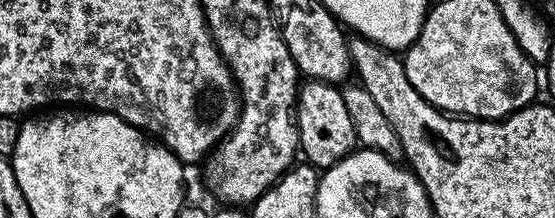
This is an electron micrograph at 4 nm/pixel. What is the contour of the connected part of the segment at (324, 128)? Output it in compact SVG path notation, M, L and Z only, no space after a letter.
M309 80L300 85L297 94L297 143L304 159L318 170L338 164L354 151L357 135L355 126L351 126L351 114L347 114L347 102L343 102L340 87L324 84L321 80Z

